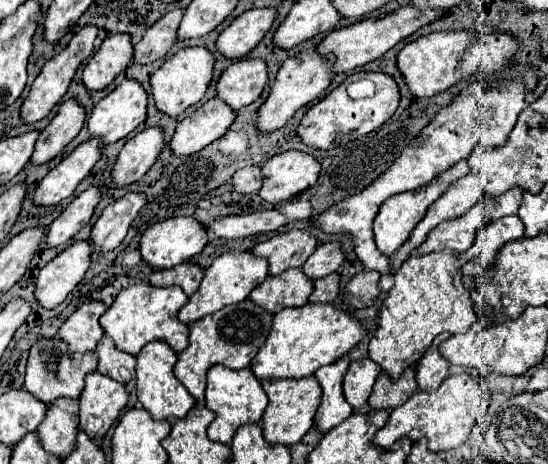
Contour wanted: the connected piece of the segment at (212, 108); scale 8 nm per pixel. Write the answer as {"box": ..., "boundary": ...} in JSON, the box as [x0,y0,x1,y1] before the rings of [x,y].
{"box":[169,98,235,156],"boundary":[[[213,98],[199,106],[193,116],[183,118],[173,138],[169,140],[169,148],[173,156],[191,156],[199,150],[203,150],[213,140],[221,138],[229,124],[233,124],[235,112],[223,106],[219,98]]]}

